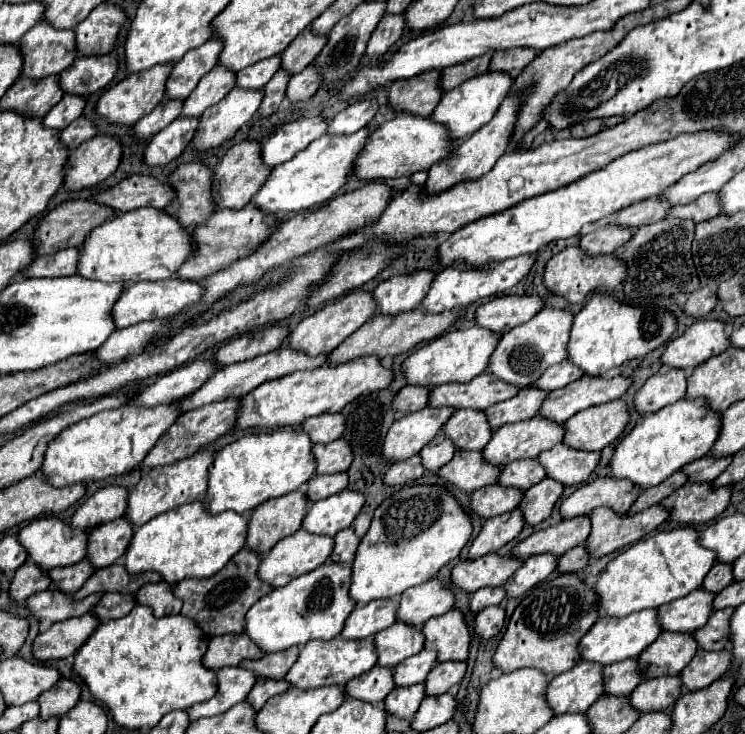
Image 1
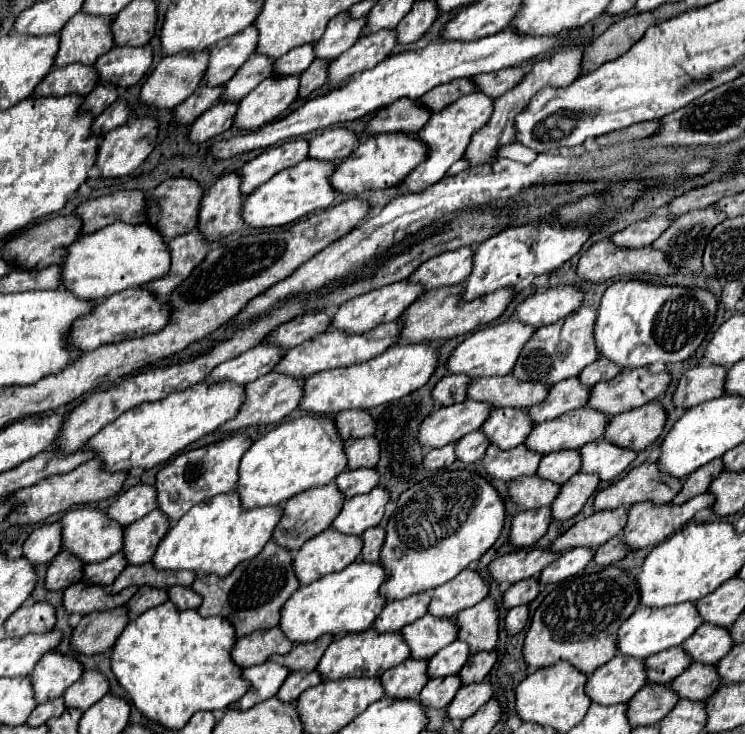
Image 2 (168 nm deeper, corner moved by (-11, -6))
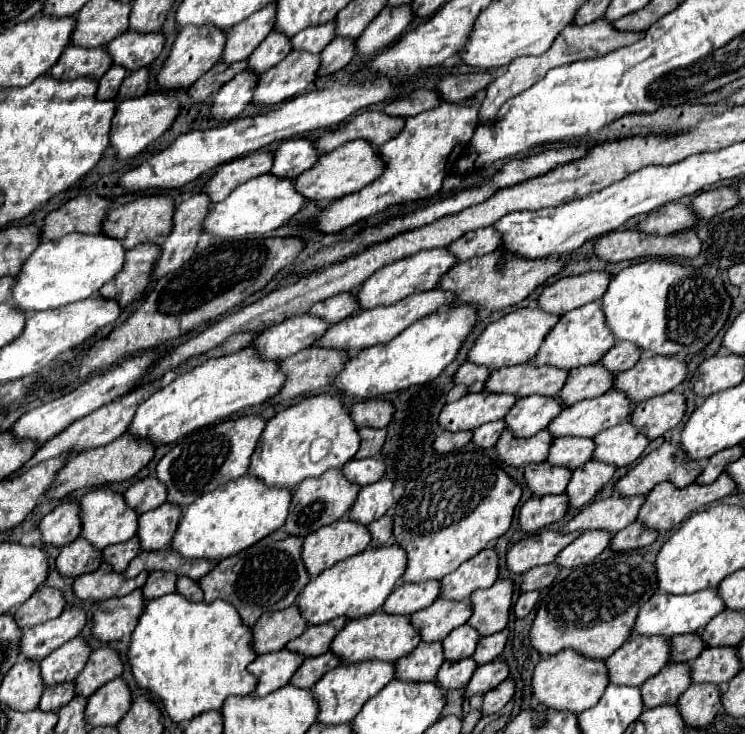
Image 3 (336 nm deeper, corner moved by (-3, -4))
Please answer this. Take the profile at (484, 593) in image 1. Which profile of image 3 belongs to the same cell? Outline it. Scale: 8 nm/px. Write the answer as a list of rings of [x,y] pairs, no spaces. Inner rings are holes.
[[[546,564],[546,566],[536,566],[532,570],[528,570],[524,574],[524,580],[520,584],[520,592],[528,592],[528,590],[542,590],[544,586],[548,586],[554,576],[558,574],[556,564]]]

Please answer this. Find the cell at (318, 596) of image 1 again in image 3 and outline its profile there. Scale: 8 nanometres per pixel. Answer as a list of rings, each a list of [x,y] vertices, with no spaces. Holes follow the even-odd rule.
[[[392,544],[380,548],[366,548],[364,552],[354,554],[348,560],[342,560],[340,564],[334,564],[332,568],[324,570],[316,578],[310,578],[308,586],[298,594],[294,606],[298,606],[302,618],[310,626],[324,624],[340,616],[356,620],[374,614],[384,604],[394,584],[402,576],[404,566],[406,566],[404,550]]]

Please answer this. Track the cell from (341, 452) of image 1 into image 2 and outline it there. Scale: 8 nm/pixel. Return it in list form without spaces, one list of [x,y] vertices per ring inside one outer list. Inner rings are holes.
[[[356,438],[354,442],[346,442],[346,454],[348,454],[348,468],[374,468],[376,460],[380,460],[380,444],[376,444],[376,438]]]

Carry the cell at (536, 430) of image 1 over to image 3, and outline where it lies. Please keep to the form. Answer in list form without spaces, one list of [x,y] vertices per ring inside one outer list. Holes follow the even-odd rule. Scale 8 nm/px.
[[[610,390],[594,400],[584,400],[564,408],[556,418],[552,418],[546,430],[552,434],[552,438],[594,438],[602,430],[626,422],[630,412],[632,404],[628,404],[624,396],[616,394],[616,390]]]

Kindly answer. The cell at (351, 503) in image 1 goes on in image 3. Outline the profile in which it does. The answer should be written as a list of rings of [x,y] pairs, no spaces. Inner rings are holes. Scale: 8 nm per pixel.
[[[382,478],[374,484],[362,486],[352,508],[348,510],[348,520],[358,522],[358,524],[370,524],[384,516],[388,508],[394,506],[394,496],[392,496],[392,482],[388,478]]]

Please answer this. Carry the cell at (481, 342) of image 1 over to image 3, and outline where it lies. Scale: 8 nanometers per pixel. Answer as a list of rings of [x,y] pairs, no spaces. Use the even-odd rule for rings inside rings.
[[[538,308],[514,310],[506,316],[502,316],[500,320],[488,324],[482,330],[482,334],[476,338],[476,342],[468,350],[468,362],[476,364],[476,366],[486,366],[488,370],[524,364],[524,362],[528,362],[528,358],[532,358],[532,354],[536,354],[536,350],[540,348],[540,342],[544,340],[544,334],[548,334],[548,330],[554,326],[554,322],[558,322],[558,316],[546,314]]]

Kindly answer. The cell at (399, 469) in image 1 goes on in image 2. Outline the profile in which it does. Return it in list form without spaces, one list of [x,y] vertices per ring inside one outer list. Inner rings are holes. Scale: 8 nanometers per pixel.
[[[446,444],[444,448],[434,448],[426,454],[424,458],[424,468],[428,470],[440,470],[440,468],[450,468],[452,462],[456,460],[456,452],[454,452],[456,444]]]

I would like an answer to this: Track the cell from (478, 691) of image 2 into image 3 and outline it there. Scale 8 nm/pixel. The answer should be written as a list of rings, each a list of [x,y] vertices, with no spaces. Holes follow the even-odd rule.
[[[496,658],[490,664],[478,666],[478,670],[472,674],[468,686],[464,688],[464,698],[472,698],[476,694],[484,694],[484,692],[496,688],[506,678],[508,678],[508,666],[500,658]]]

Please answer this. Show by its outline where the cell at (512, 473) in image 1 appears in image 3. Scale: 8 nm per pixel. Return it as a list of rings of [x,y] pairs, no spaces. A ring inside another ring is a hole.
[[[556,438],[550,446],[546,462],[576,470],[592,458],[592,438]]]

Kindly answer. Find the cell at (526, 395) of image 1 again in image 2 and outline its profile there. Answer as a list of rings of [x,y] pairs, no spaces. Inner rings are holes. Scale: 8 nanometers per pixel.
[[[576,376],[562,380],[560,384],[552,386],[552,390],[544,402],[530,408],[530,418],[538,424],[538,422],[558,418],[580,406],[586,406],[590,392],[592,392],[592,386],[580,384],[580,378],[576,378]]]

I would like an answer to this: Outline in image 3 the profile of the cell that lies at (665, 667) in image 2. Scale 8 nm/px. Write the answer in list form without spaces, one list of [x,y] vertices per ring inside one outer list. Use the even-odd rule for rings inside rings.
[[[684,634],[670,640],[670,664],[692,662],[704,650],[704,642],[698,634]]]

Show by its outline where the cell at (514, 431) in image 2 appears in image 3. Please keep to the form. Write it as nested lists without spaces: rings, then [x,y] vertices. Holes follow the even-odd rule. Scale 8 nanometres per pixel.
[[[524,396],[502,418],[506,430],[512,430],[514,438],[530,438],[544,430],[548,422],[560,412],[560,404],[550,396]]]

